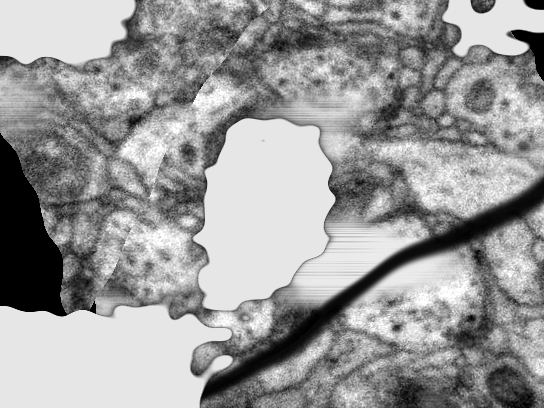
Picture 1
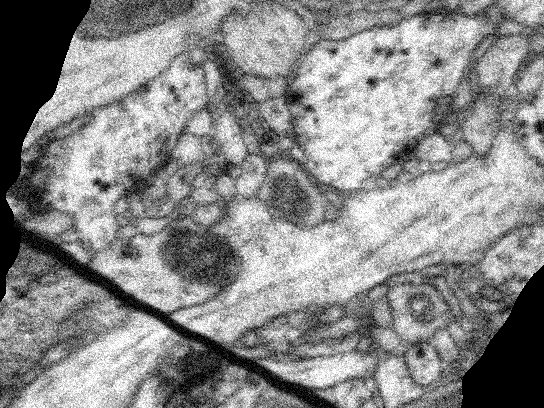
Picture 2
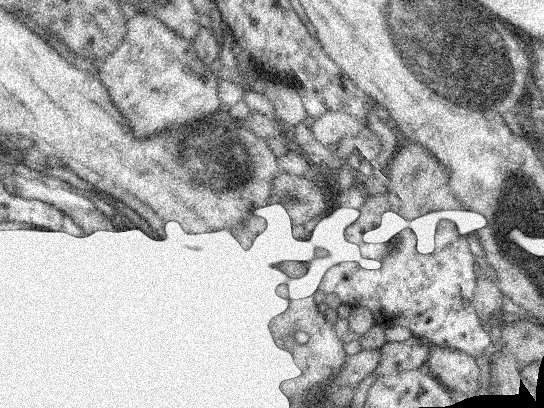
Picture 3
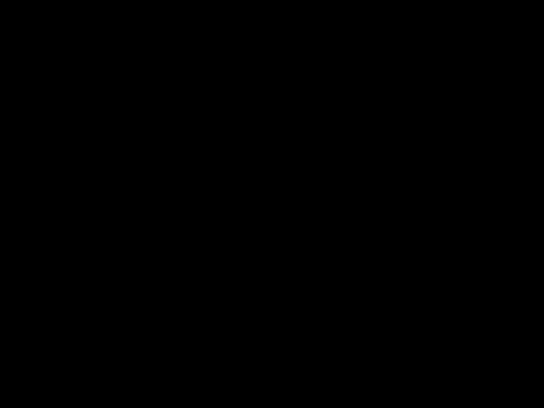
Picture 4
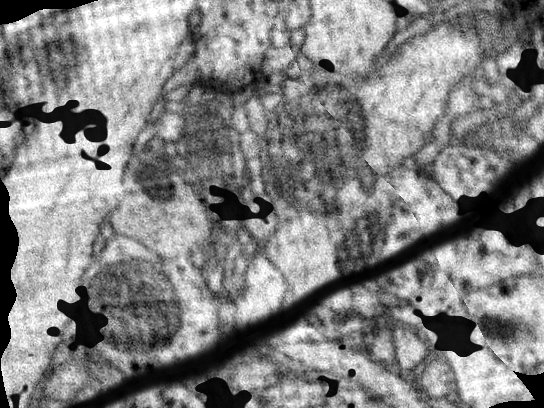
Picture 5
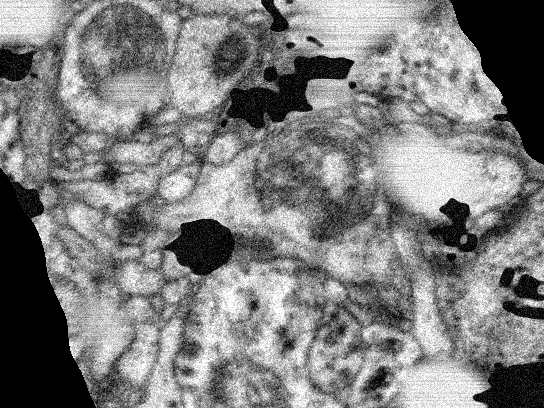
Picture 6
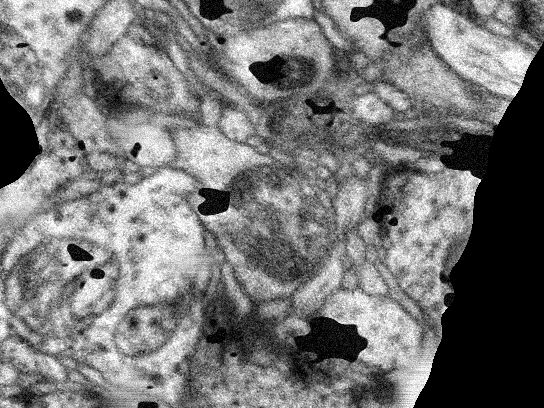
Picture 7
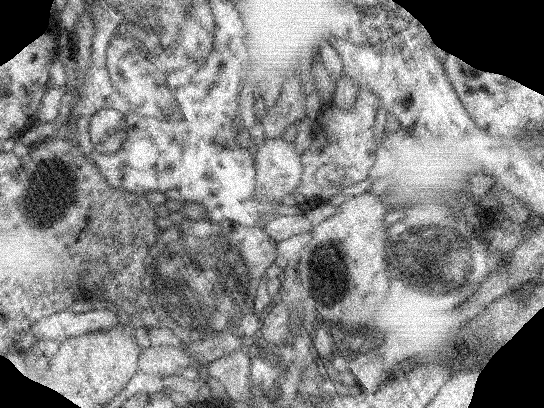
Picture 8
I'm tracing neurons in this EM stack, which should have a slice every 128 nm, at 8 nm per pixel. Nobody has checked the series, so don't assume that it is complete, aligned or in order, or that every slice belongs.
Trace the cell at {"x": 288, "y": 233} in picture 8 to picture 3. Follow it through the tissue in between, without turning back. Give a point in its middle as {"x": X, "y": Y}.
{"x": 296, "y": 200}

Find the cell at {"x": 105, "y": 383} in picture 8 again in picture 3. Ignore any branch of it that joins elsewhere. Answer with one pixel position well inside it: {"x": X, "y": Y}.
{"x": 152, "y": 75}

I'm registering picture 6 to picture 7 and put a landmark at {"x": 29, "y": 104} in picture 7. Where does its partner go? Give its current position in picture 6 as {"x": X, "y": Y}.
{"x": 87, "y": 303}

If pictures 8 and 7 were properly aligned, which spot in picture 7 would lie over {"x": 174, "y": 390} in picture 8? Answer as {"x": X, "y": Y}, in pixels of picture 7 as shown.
{"x": 386, "y": 247}

